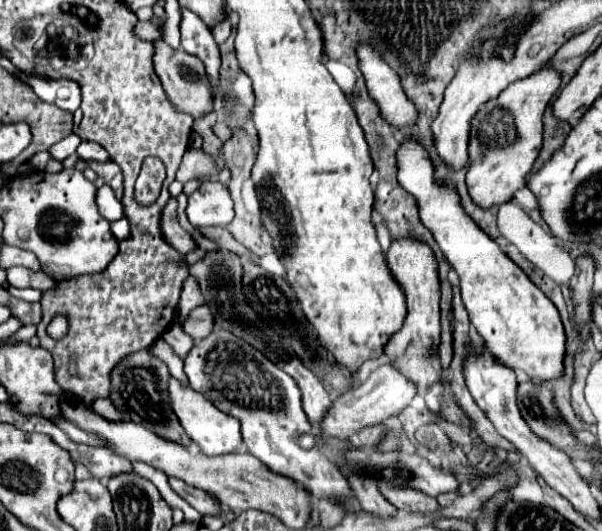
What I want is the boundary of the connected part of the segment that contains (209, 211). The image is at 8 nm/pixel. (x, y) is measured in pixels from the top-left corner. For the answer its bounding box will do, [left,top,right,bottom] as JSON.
[186,180,234,226]

